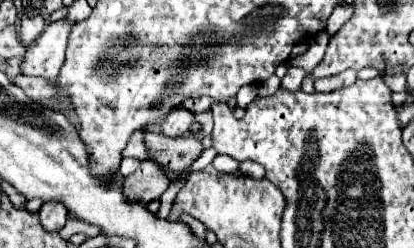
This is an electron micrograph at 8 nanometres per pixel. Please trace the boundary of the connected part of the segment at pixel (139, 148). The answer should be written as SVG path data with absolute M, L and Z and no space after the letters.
M136 131L136 133L130 137L130 141L128 141L128 145L126 145L126 149L124 149L122 155L130 155L130 157L136 157L136 159L140 159L140 161L144 161L144 159L150 157L148 147L144 145L144 131Z

